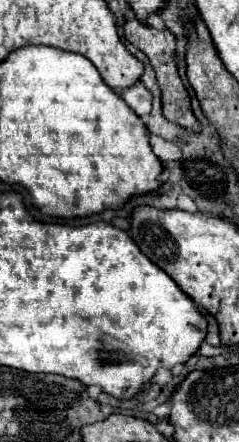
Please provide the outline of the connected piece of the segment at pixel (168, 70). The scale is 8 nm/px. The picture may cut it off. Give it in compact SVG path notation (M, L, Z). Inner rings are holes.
M128 18L126 26L124 26L124 34L126 34L126 40L130 44L134 44L136 48L140 48L148 58L150 58L150 64L154 66L154 72L156 72L156 78L158 78L158 84L162 88L162 102L164 102L164 116L192 132L200 132L200 122L196 120L194 112L192 112L192 106L190 106L190 94L186 90L186 86L182 84L180 80L180 74L178 74L178 68L176 68L176 60L174 60L174 52L176 52L176 38L170 30L156 30L152 26L144 26L142 22L138 22L136 18Z

